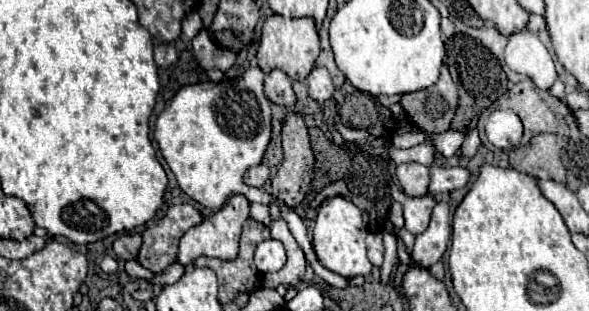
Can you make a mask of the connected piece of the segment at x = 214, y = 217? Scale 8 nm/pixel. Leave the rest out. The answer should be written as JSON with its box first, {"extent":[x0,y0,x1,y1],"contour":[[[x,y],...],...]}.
{"extent":[177,194,249,266],"contour":[[[239,194],[229,198],[229,202],[219,212],[207,216],[199,226],[193,226],[181,238],[177,262],[181,262],[181,266],[189,266],[199,256],[211,256],[211,258],[219,258],[219,260],[235,260],[239,254],[241,228],[243,228],[247,218],[249,218],[249,200],[245,196],[239,196]]]}

